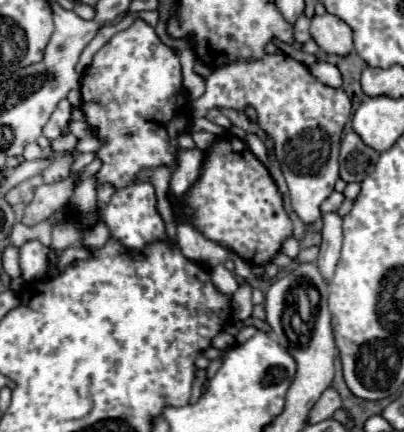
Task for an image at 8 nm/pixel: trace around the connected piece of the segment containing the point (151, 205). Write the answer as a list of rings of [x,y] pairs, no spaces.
[[[134,184],[130,188],[116,190],[108,202],[108,208],[104,210],[104,222],[114,238],[118,238],[124,246],[136,250],[166,236],[164,222],[156,212],[156,196],[152,184]]]

